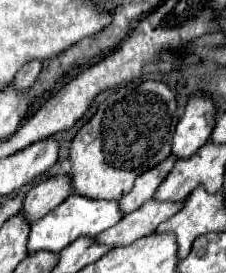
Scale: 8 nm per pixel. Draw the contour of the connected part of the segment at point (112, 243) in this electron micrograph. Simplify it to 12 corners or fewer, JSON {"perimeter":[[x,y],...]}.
{"perimeter":[[147,201],[95,237],[107,247],[127,247],[151,235],[181,203]]}

